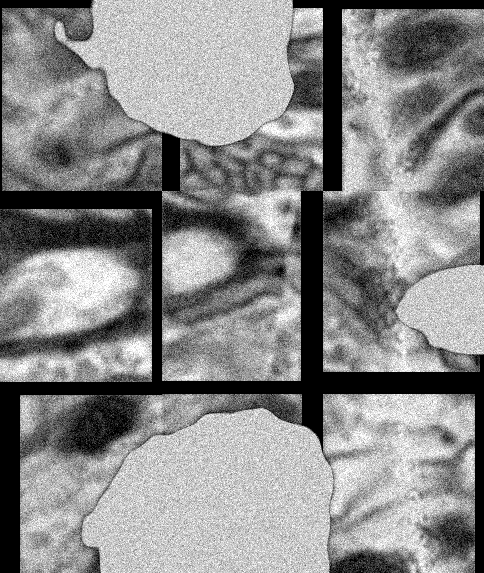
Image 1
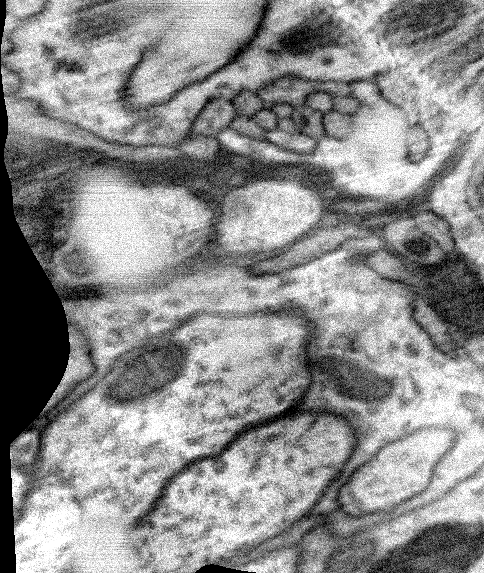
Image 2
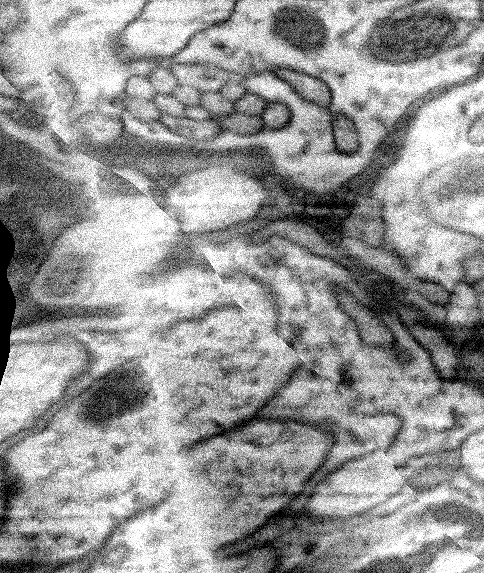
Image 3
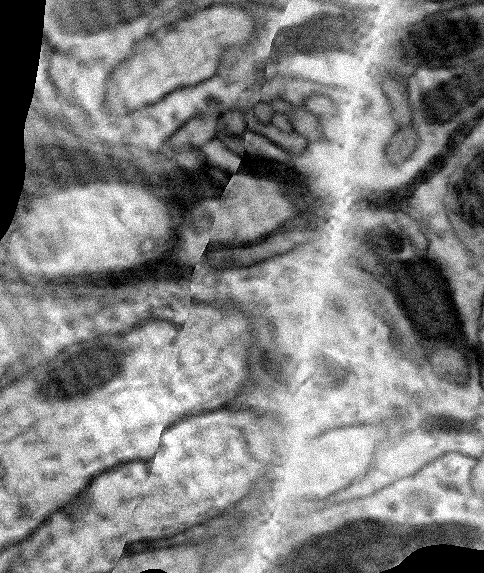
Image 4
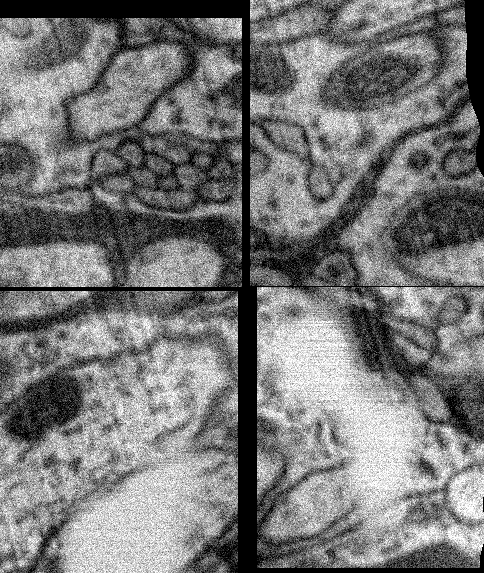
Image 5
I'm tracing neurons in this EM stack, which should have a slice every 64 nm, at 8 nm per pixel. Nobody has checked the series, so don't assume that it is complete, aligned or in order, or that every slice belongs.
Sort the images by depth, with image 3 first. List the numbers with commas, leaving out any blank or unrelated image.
3, 5, 1, 2, 4

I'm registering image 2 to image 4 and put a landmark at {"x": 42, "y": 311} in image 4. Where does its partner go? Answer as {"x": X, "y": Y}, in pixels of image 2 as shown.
{"x": 88, "y": 325}

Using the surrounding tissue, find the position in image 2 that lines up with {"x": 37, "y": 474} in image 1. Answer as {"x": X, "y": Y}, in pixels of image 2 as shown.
{"x": 97, "y": 419}

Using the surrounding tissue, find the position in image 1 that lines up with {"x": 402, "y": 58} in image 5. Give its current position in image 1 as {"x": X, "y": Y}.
{"x": 466, "y": 18}

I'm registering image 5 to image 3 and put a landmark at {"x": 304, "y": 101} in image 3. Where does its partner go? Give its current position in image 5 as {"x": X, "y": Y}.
{"x": 279, "y": 146}

